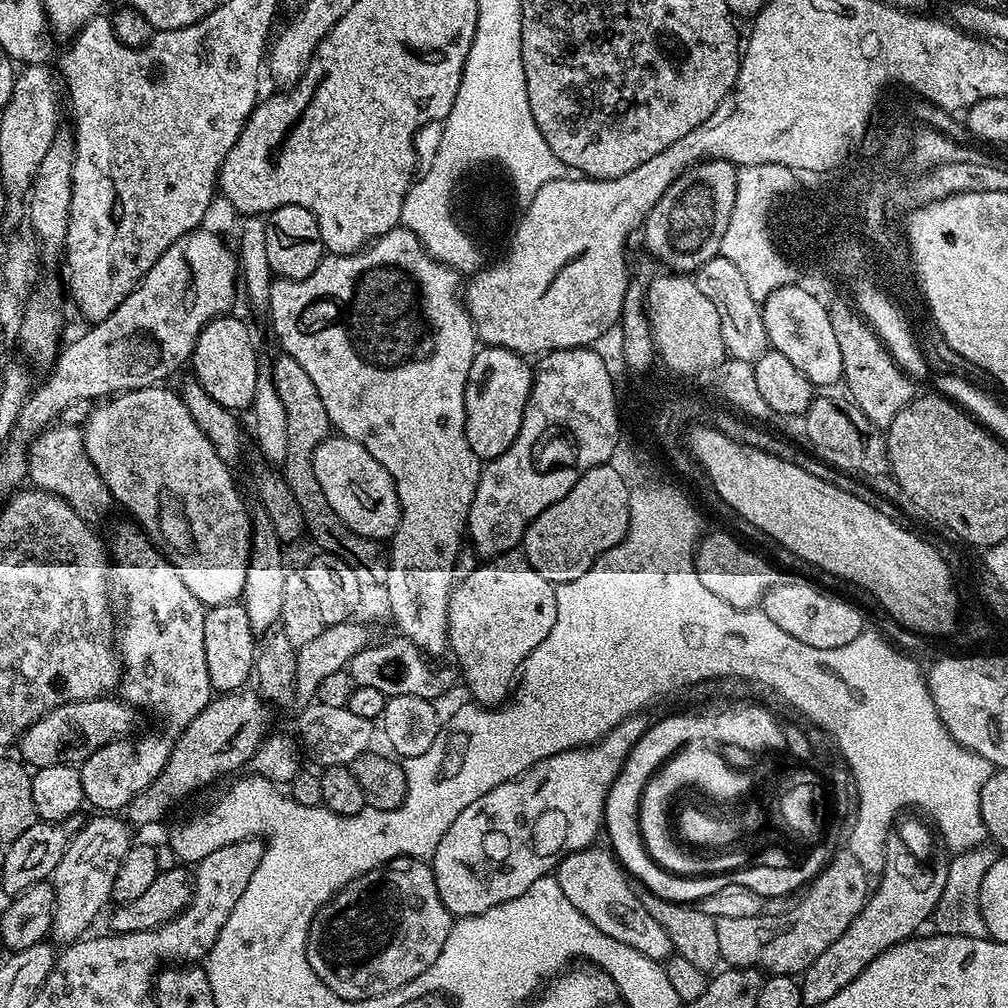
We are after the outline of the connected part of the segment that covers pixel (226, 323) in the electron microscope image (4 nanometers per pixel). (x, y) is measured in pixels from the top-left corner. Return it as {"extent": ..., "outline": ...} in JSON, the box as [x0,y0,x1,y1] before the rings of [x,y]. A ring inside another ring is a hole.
{"extent":[190,314,262,409],"outline":[[[232,314],[210,321],[196,338],[196,349],[190,357],[190,367],[196,371],[194,380],[205,388],[206,394],[231,409],[251,409],[256,393],[256,383],[262,375],[262,368],[256,365],[256,348],[248,328]]]}

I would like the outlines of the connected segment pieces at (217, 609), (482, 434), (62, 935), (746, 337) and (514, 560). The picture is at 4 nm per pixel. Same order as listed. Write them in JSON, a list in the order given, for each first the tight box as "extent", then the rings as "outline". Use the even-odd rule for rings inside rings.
[{"extent":[204,603,258,694],"outline":[[[243,603],[218,604],[204,614],[204,641],[206,642],[206,670],[210,674],[213,693],[227,694],[243,689],[254,676],[258,651],[258,637],[252,633],[248,612]]]},{"extent":[465,346,533,461],"outline":[[[484,346],[477,351],[468,375],[465,396],[466,438],[481,461],[495,460],[518,438],[528,399],[532,397],[533,369],[523,355],[508,348]]]},{"extent":[50,814,134,945],"outline":[[[96,814],[81,832],[77,831],[68,841],[62,862],[58,862],[50,877],[52,889],[56,892],[50,936],[57,945],[76,943],[89,931],[87,928],[95,922],[96,915],[104,907],[109,907],[108,900],[113,899],[114,878],[118,874],[122,858],[126,858],[128,849],[134,843],[131,831],[133,829],[119,815]]]},{"extent":[694,255,770,362],"outline":[[[718,255],[710,258],[697,272],[694,273],[696,285],[714,302],[724,327],[724,347],[727,355],[733,360],[747,360],[755,362],[770,350],[766,322],[762,304],[750,294],[746,280],[738,266],[734,266],[729,258]]]},{"extent":[448,554,558,706],"outline":[[[508,554],[503,558],[496,558],[491,562],[481,563],[479,567],[473,569],[472,572],[461,575],[458,583],[453,587],[451,594],[448,595],[448,646],[451,655],[456,655],[456,660],[460,663],[460,672],[464,675],[464,684],[468,687],[469,694],[472,695],[469,697],[481,706],[499,706],[503,704],[505,700],[509,699],[510,689],[513,687],[518,673],[524,667],[525,658],[543,642],[546,634],[550,634],[550,630],[554,630],[554,618],[558,618],[556,585],[550,583],[546,578],[542,578],[542,574],[538,574],[538,570],[534,570],[523,555]]]}]

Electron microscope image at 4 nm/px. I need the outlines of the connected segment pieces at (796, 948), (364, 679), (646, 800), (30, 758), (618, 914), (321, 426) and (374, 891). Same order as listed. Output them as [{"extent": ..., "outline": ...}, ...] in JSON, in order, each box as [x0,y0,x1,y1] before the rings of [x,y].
[{"extent":[715,850,870,977],"outline":[[[841,850],[817,873],[807,885],[808,893],[797,902],[796,908],[790,909],[785,916],[772,916],[769,920],[764,914],[754,918],[715,917],[721,961],[733,968],[755,968],[774,976],[795,977],[797,974],[803,974],[814,962],[814,958],[818,958],[818,954],[822,954],[822,950],[830,946],[830,942],[838,942],[838,938],[842,938],[846,926],[850,926],[850,922],[854,922],[857,914],[864,909],[870,895],[868,880],[869,873],[864,871],[858,858],[854,858],[850,851]]]},{"extent":[346,638,452,701],"outline":[[[395,638],[385,644],[369,643],[367,648],[358,650],[354,658],[349,661],[346,669],[353,685],[357,688],[370,686],[373,690],[382,690],[384,697],[389,696],[421,696],[424,700],[435,701],[436,696],[444,692],[444,687],[451,682],[452,676],[448,672],[439,672],[432,668],[427,655],[415,648],[406,639]]]},{"extent":[634,750,725,874],"outline":[[[681,750],[672,756],[665,757],[661,763],[658,763],[656,774],[647,779],[647,784],[638,799],[639,810],[637,812],[637,824],[634,828],[634,840],[649,856],[650,860],[660,868],[675,870],[680,874],[687,873],[689,871],[687,868],[693,868],[691,870],[693,873],[704,874],[709,871],[708,860],[714,856],[713,849],[709,847],[706,850],[690,850],[690,852],[684,850],[686,856],[680,854],[678,848],[674,848],[672,840],[666,838],[666,824],[662,824],[662,818],[660,818],[660,812],[662,812],[660,808],[666,802],[668,792],[682,784],[682,774],[688,774],[684,770],[690,770],[690,768],[692,770],[704,770],[702,766],[706,766],[706,768],[722,768],[722,761],[724,761],[725,757],[721,753],[690,751],[694,750]]]},{"extent":[18,698,132,769],"outline":[[[97,698],[95,700],[75,700],[50,709],[42,718],[38,718],[23,732],[18,741],[19,759],[33,769],[45,768],[51,764],[83,764],[90,754],[112,740],[129,735],[132,728],[132,705],[125,704],[123,699]]]},{"extent":[554,847,673,962],"outline":[[[607,847],[583,848],[580,852],[570,852],[554,870],[556,881],[562,886],[562,894],[574,902],[574,906],[602,934],[638,950],[646,958],[664,962],[673,955],[670,934],[654,922],[654,914],[646,910],[640,901],[640,892],[634,887],[628,872],[621,867]]]},{"extent":[270,354,388,585],"outline":[[[280,354],[276,360],[276,369],[270,372],[270,379],[278,390],[278,398],[282,398],[282,406],[286,409],[286,458],[282,465],[282,475],[286,486],[290,486],[298,506],[302,506],[302,518],[307,535],[317,544],[317,549],[328,554],[335,554],[349,564],[358,574],[361,585],[383,585],[388,579],[388,562],[381,541],[372,540],[368,536],[359,536],[350,530],[334,514],[330,502],[322,494],[322,486],[318,486],[318,474],[314,472],[312,455],[323,440],[330,435],[330,425],[326,406],[322,406],[322,398],[318,398],[318,386],[310,382],[310,374],[298,366],[293,356]]]},{"extent":[308,856,454,1000],"outline":[[[399,856],[393,860],[389,860],[386,864],[380,864],[376,868],[371,868],[369,872],[361,872],[346,885],[339,888],[327,902],[316,911],[312,918],[312,925],[308,931],[308,961],[314,970],[314,974],[318,974],[321,985],[329,988],[334,994],[338,994],[347,1000],[365,1000],[366,998],[374,998],[375,996],[385,996],[394,990],[398,990],[402,986],[406,986],[414,978],[418,978],[418,974],[425,972],[434,962],[434,958],[438,958],[438,954],[442,954],[442,946],[446,946],[446,938],[450,934],[454,923],[454,917],[449,912],[448,907],[442,902],[442,898],[438,892],[436,879],[432,873],[432,865],[427,859],[420,856]]]}]

